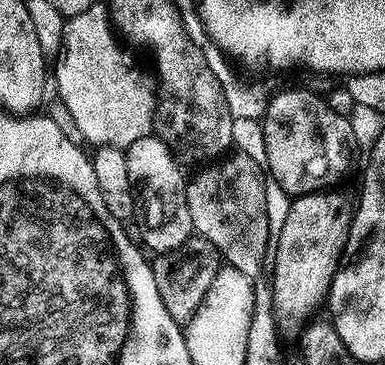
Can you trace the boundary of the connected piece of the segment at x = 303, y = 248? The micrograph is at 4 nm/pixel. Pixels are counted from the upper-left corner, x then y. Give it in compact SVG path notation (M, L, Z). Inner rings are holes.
M341 191L305 193L301 197L293 197L289 202L283 231L279 231L272 246L271 308L277 328L284 338L296 338L305 328L307 318L313 315L309 313L326 304L331 279L337 273L337 264L345 249L351 220L351 201L337 192Z

